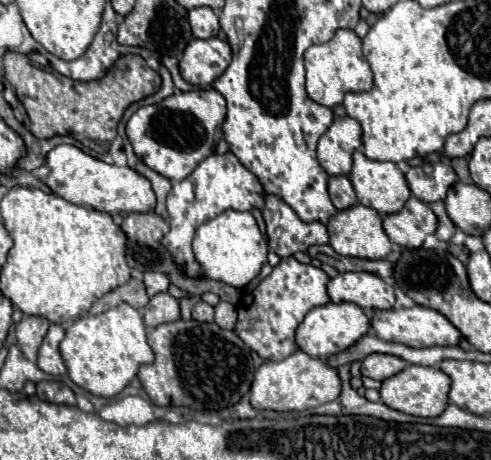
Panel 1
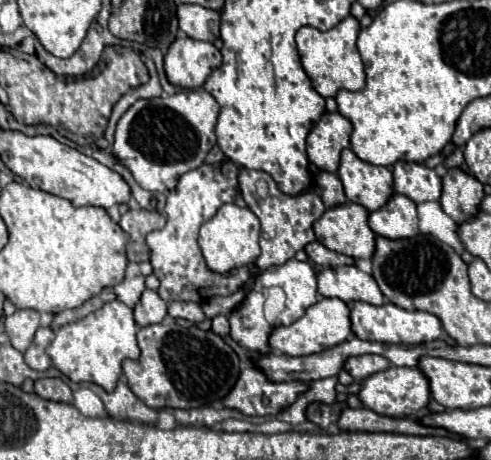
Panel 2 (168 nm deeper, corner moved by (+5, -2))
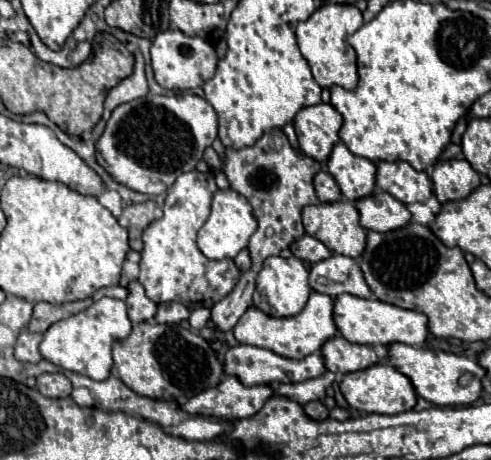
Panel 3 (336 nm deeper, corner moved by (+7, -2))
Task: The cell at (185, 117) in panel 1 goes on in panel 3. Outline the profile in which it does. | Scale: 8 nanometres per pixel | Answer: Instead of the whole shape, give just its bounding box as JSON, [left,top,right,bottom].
[96,93,218,195]

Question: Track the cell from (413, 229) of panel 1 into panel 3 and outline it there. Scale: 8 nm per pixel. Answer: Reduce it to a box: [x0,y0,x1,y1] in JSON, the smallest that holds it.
[354,189,412,233]

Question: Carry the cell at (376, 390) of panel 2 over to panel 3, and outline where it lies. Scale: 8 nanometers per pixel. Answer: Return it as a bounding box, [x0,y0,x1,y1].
[340,363,416,415]

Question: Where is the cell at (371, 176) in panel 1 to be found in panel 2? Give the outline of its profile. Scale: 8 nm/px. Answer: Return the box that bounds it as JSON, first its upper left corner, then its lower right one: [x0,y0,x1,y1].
[338,149,394,211]

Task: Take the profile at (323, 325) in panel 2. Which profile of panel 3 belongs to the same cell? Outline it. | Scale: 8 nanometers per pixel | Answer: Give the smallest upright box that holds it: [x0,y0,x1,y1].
[234,291,338,359]

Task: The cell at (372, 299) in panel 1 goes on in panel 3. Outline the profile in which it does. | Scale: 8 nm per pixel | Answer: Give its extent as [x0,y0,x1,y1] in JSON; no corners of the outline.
[308,255,372,299]

